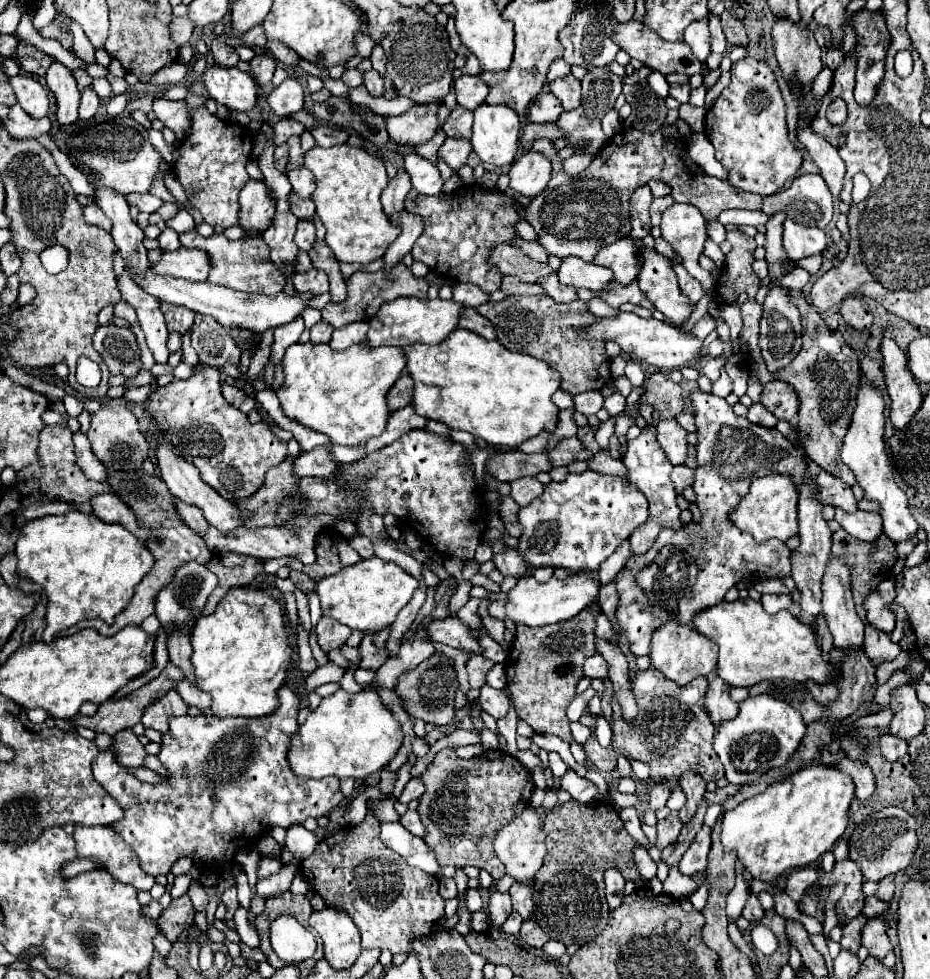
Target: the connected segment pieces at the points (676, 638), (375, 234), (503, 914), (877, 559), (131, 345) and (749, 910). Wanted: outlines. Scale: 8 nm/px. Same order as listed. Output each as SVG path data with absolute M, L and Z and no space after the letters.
M672 619L658 627L652 635L652 651L650 651L652 665L662 671L670 681L676 681L678 685L688 685L696 677L708 675L716 669L718 661L718 645L704 635L700 635L692 625L684 625L678 619Z
M334 145L334 147L314 147L304 155L304 167L310 169L316 175L316 191L312 193L312 199L316 203L316 211L326 227L326 243L334 251L336 259L340 263L360 263L368 265L370 261L382 259L390 243L398 237L400 229L394 227L388 219L388 215L382 209L380 203L380 193L388 185L388 175L384 169L384 163L380 157L368 153L362 147L352 147L352 145Z
M492 893L490 903L488 903L488 915L490 921L498 927L506 921L506 917L512 913L512 903L510 903L510 893Z
M844 529L836 531L832 535L832 555L834 557L840 557L840 559L846 559L846 563L852 567L852 573L854 573L854 583L852 583L852 591L854 591L854 601L856 605L862 605L864 599L868 597L868 593L872 589L878 587L878 583L882 583L884 579L888 579L892 575L892 567L896 563L896 545L886 537L882 535L878 541L874 543L866 543L866 541L860 541L852 535L848 535Z
M102 325L94 333L94 349L100 353L112 375L132 377L140 371L140 347L136 337L126 327Z
M752 893L750 899L748 899L748 903L746 903L746 907L744 907L744 911L742 911L742 917L748 919L750 923L758 923L762 919L762 915L764 915L764 909L760 907L758 897Z

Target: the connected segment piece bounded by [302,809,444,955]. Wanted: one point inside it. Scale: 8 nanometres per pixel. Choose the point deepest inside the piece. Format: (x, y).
(353, 870)

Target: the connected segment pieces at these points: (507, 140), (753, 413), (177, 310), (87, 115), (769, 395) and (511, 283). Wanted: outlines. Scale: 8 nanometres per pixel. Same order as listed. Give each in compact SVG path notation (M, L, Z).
M482 103L474 111L472 151L484 163L508 167L514 163L520 139L520 119L514 109L506 105Z
M754 403L748 411L748 419L756 425L764 425L764 427L776 427L778 419L774 415L770 415L770 411L762 405L762 403Z
M160 305L166 323L168 323L168 331L178 331L178 333L186 333L192 323L194 323L194 311L190 311L188 307L180 307L180 305Z
M84 89L82 91L82 103L80 103L80 119L92 119L96 109L98 109L98 95L94 89Z
M770 381L764 387L762 393L762 403L766 407L770 407L770 411L778 417L788 421L792 427L794 423L798 423L798 407L800 407L800 399L794 391L792 385L788 385L786 381Z
M506 275L504 281L502 281L502 291L506 295L546 295L546 291L538 285L530 285L530 283L524 283L520 281L518 277L514 275Z

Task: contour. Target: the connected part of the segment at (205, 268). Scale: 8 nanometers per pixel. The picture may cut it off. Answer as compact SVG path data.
M180 247L170 253L162 253L160 263L152 267L158 273L166 273L178 279L188 279L188 281L206 281L212 269L210 257L206 255L206 251L186 249L186 247Z

